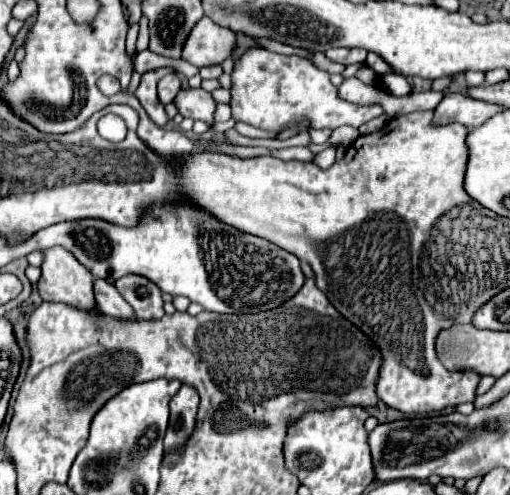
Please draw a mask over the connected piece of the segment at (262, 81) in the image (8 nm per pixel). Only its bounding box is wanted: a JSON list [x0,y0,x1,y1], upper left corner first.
[231,49,383,133]

